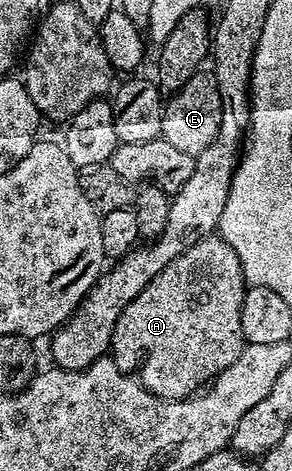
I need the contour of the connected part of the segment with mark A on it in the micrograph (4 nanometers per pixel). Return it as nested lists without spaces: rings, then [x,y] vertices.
[[[214,234],[205,237],[183,254],[163,266],[134,300],[124,308],[115,322],[111,359],[123,369],[132,373],[141,364],[139,379],[141,385],[161,400],[186,400],[195,396],[215,379],[231,362],[239,358],[244,350],[245,335],[241,329],[243,298],[247,291],[243,266],[239,254],[231,250],[226,240]]]

